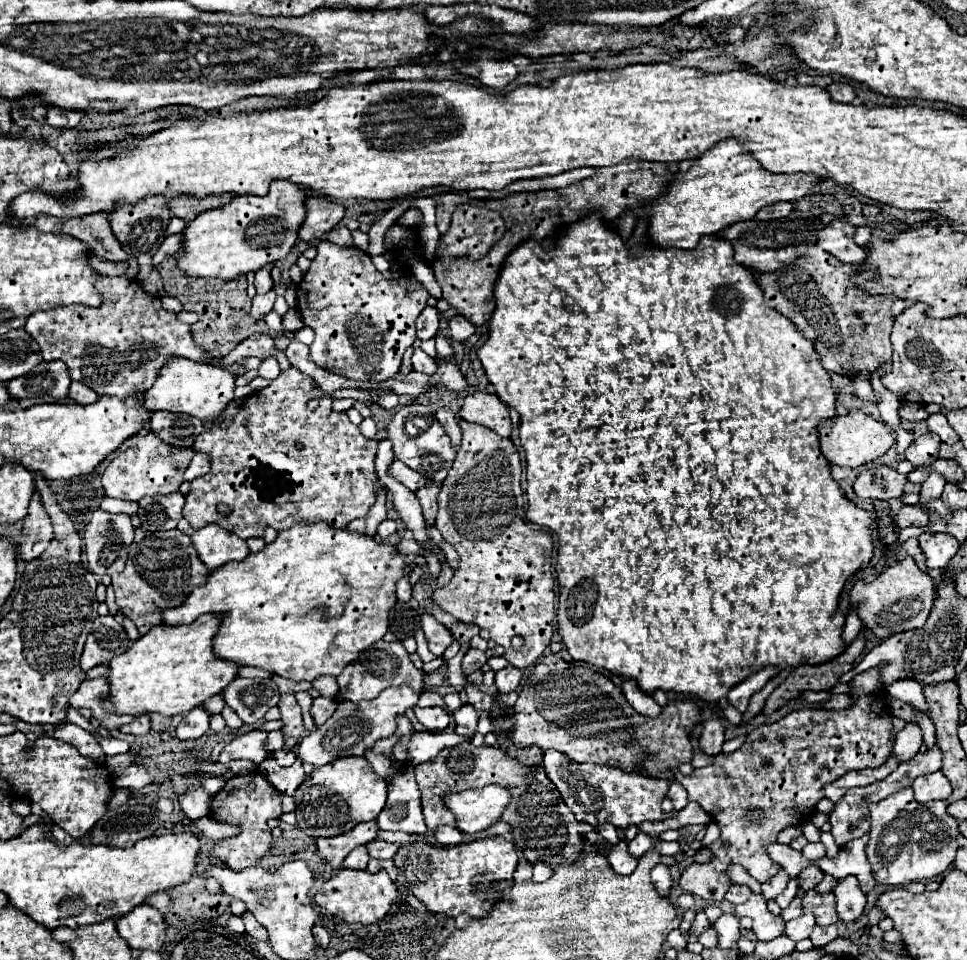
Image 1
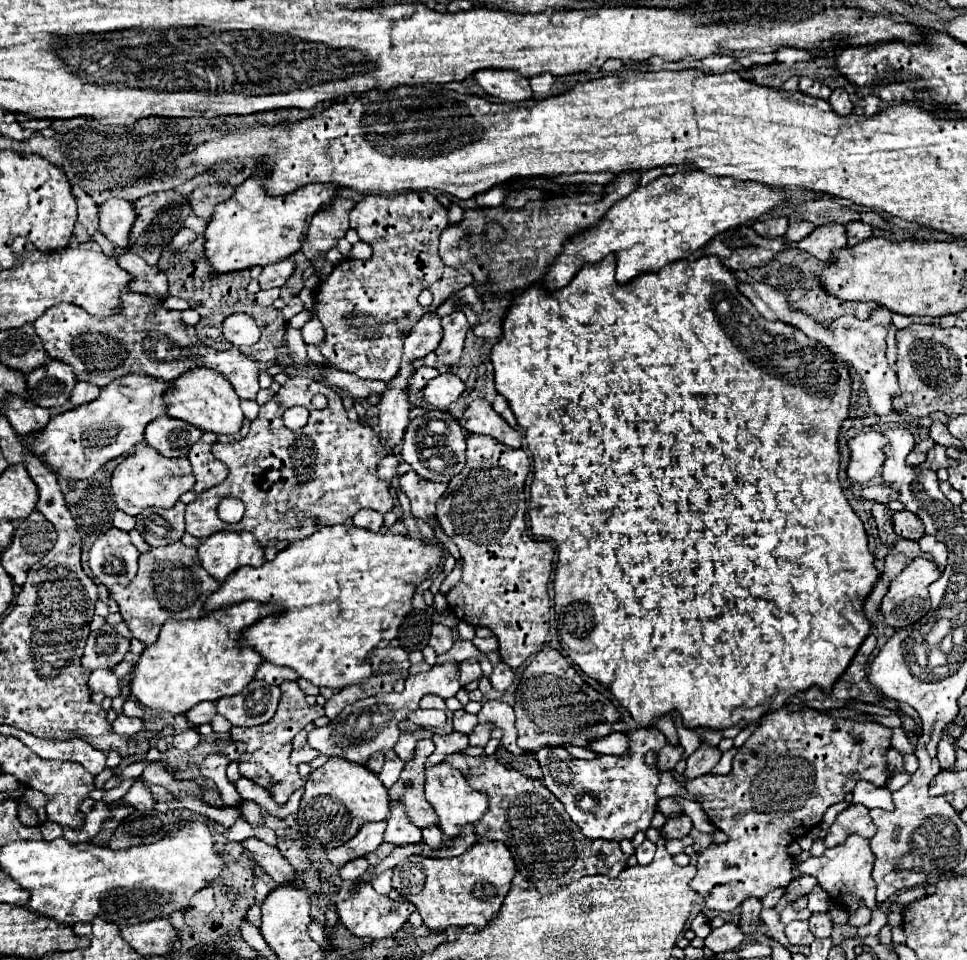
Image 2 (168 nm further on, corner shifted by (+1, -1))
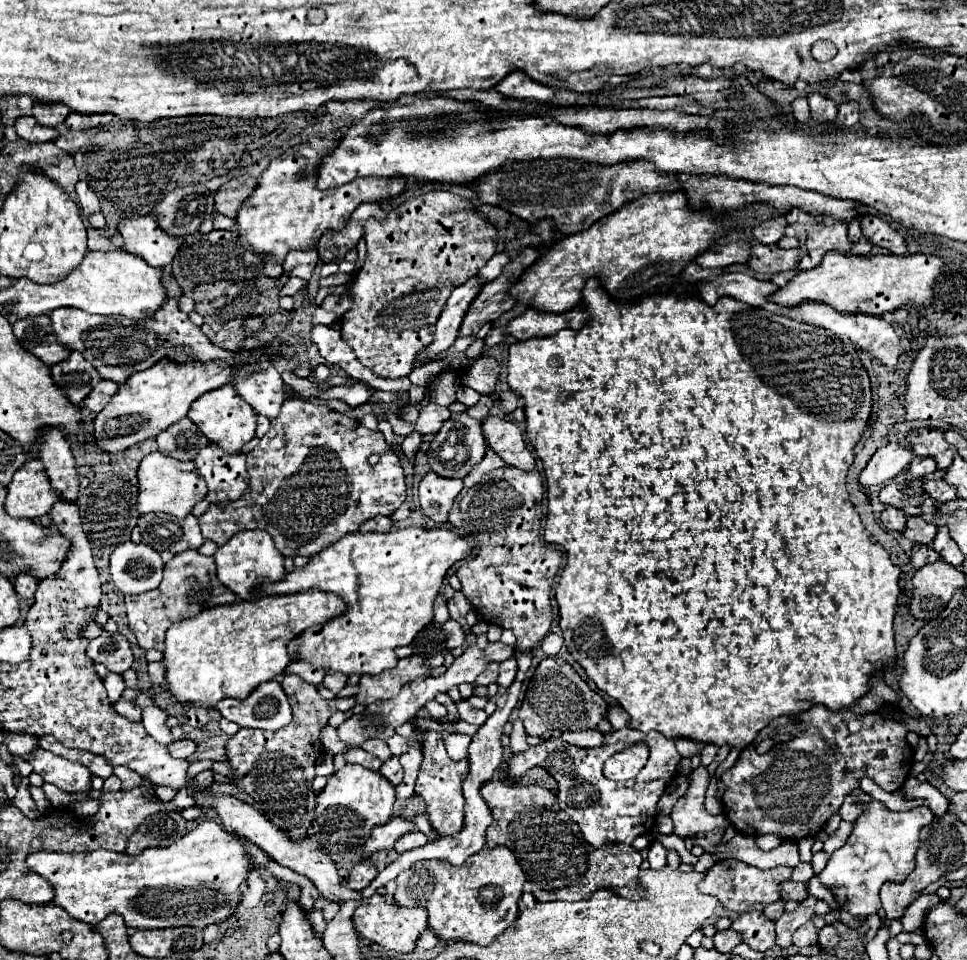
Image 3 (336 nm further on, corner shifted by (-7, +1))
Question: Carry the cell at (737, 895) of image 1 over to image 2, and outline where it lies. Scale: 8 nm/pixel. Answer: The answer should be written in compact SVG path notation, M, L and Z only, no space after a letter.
M747 898L741 904L741 914L739 914L739 928L745 932L745 936L753 936L753 920L759 920L761 914L761 900L759 898Z

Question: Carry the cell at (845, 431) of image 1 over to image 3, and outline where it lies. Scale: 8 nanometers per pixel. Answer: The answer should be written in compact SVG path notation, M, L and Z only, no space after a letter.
M897 442L881 446L881 448L877 448L877 452L871 456L867 466L859 474L859 482L863 486L883 484L885 480L891 480L899 472L907 470L911 458L913 458L911 450L901 446L901 444L897 444Z

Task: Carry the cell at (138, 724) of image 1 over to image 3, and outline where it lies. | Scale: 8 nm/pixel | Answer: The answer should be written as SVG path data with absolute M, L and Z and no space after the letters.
M117 700L115 702L115 708L119 710L121 716L125 716L127 720L133 720L133 722L139 722L141 720L141 708L137 708L133 704L133 700Z

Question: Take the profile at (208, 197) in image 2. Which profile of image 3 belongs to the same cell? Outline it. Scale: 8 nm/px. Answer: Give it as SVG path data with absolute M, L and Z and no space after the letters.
M239 186L239 188L219 188L215 192L215 210L227 218L235 218L237 210L241 208L241 202L253 192L251 186Z

